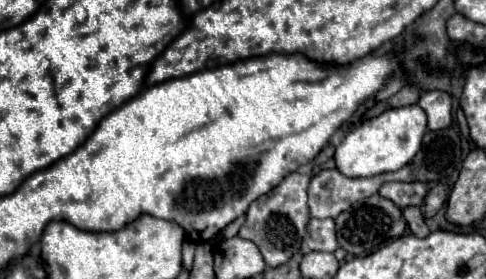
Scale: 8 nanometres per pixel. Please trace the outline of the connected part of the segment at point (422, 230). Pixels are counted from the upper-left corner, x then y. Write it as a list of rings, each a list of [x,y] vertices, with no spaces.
[[[416,205],[404,207],[404,209],[402,209],[402,215],[404,215],[404,219],[406,219],[410,231],[412,231],[416,237],[426,237],[426,235],[430,233],[428,225],[426,225],[424,219],[422,219],[422,211],[420,211],[420,207],[416,207]]]

